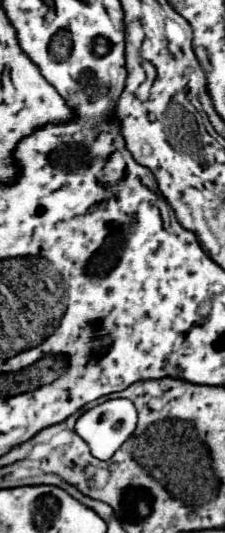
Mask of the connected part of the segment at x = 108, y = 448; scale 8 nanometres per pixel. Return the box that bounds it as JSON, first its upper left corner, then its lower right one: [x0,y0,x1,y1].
[75,399,137,459]

